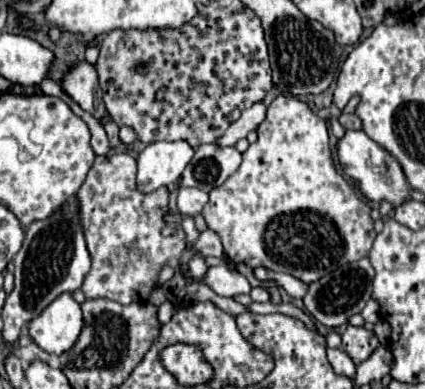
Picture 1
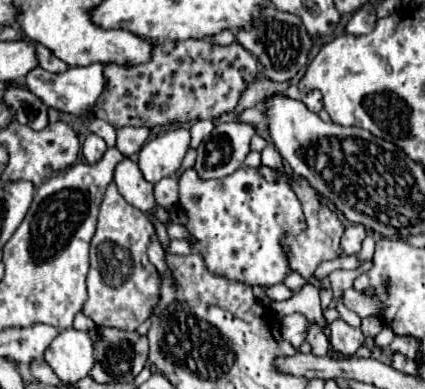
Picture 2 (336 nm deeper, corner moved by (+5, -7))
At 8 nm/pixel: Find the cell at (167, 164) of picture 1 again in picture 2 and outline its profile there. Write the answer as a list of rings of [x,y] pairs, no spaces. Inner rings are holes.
[[[183,126],[149,140],[139,150],[139,168],[145,180],[155,184],[165,176],[173,176],[185,158],[185,148],[189,148],[189,130]]]

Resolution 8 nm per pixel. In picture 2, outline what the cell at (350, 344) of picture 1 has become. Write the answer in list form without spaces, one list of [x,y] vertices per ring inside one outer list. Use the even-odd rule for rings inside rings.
[[[341,318],[331,322],[331,344],[337,352],[351,356],[357,352],[359,346],[363,346],[363,342],[365,342],[365,336],[361,328],[353,328]]]

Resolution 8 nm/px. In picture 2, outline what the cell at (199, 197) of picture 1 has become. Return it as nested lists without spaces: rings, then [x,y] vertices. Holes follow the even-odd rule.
[[[167,176],[165,180],[159,180],[153,186],[153,196],[157,200],[159,206],[163,206],[165,210],[177,210],[177,202],[179,202],[179,186],[177,186],[177,178],[175,176]]]

